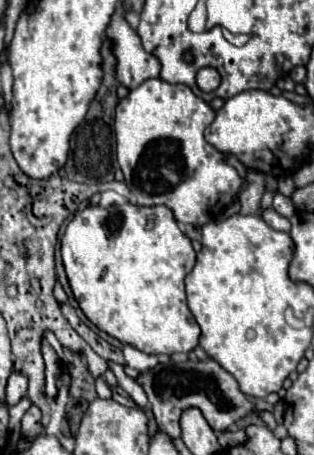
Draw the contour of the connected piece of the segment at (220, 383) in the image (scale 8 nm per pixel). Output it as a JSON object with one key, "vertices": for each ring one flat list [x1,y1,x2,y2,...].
{"vertices":[[214,359,208,363,202,361,182,361,172,363,164,361,156,369,142,373,138,377,138,383,148,395,148,401,152,405,152,413,156,413,156,423,162,433,176,439,180,435,180,415,188,407,202,409,206,421,214,431,224,431,238,419,242,419,254,405,248,401,248,397,238,389,238,383,230,373,226,373]]}

